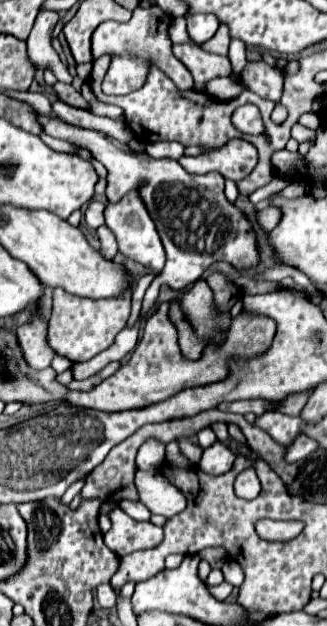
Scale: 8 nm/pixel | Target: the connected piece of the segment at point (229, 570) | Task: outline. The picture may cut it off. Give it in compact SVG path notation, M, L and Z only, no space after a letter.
M225 562L223 576L225 576L225 582L229 582L229 584L241 584L241 570L239 570L237 562Z

